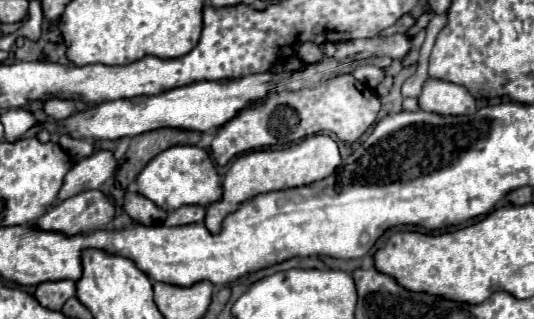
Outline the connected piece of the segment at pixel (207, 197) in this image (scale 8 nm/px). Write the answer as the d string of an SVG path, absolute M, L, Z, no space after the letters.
M172 146L160 152L136 178L136 188L158 208L170 212L180 206L210 206L222 198L222 182L208 152L200 146Z

